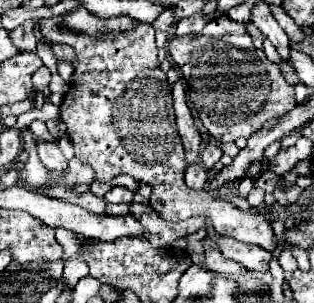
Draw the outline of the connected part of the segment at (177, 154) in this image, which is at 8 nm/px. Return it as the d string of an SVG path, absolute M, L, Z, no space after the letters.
M46 18L40 26L42 36L56 44L68 44L76 52L78 68L74 68L72 82L68 92L64 94L62 106L60 106L60 120L68 128L68 138L74 144L76 158L82 162L88 162L94 172L96 180L108 182L118 174L128 174L136 180L142 180L152 186L150 206L154 212L158 212L164 220L188 220L192 216L204 216L210 220L212 228L222 234L230 236L240 242L256 244L260 248L266 248L270 252L276 250L272 238L274 230L270 222L256 212L240 210L224 200L214 200L212 194L206 190L190 190L184 184L184 148L180 134L176 130L174 122L174 106L172 106L172 86L166 80L166 74L160 70L158 60L158 48L154 42L154 28L152 24L136 24L132 32L126 34L104 34L104 36L86 36L86 34L74 34L72 30L66 30L64 18Z

